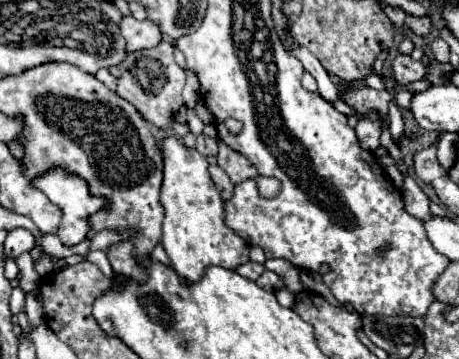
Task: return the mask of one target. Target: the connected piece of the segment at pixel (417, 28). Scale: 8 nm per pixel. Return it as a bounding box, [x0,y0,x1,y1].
[406,17,432,35]

